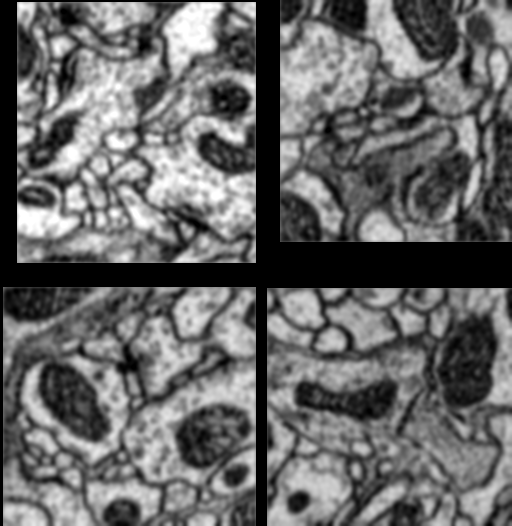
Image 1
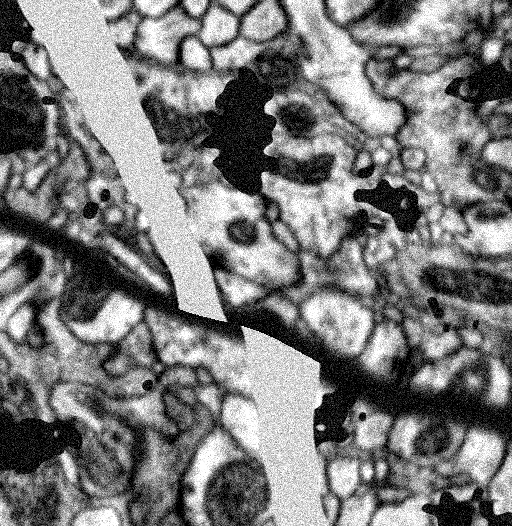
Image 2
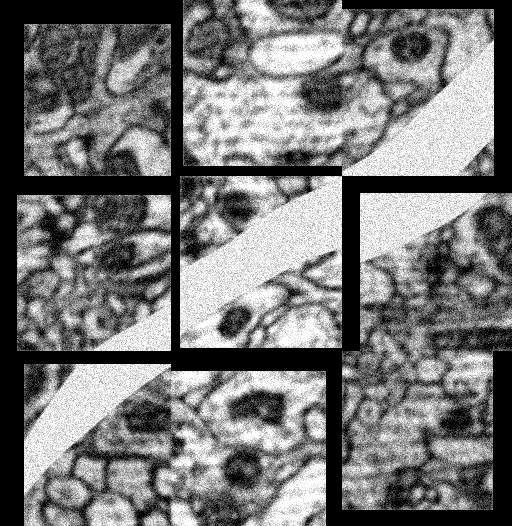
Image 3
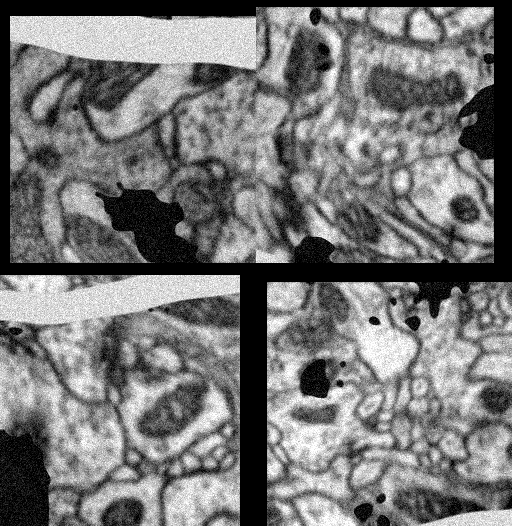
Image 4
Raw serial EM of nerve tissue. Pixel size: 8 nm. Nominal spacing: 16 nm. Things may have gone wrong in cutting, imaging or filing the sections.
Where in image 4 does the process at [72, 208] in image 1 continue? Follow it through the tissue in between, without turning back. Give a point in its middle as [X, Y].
[452, 446]

